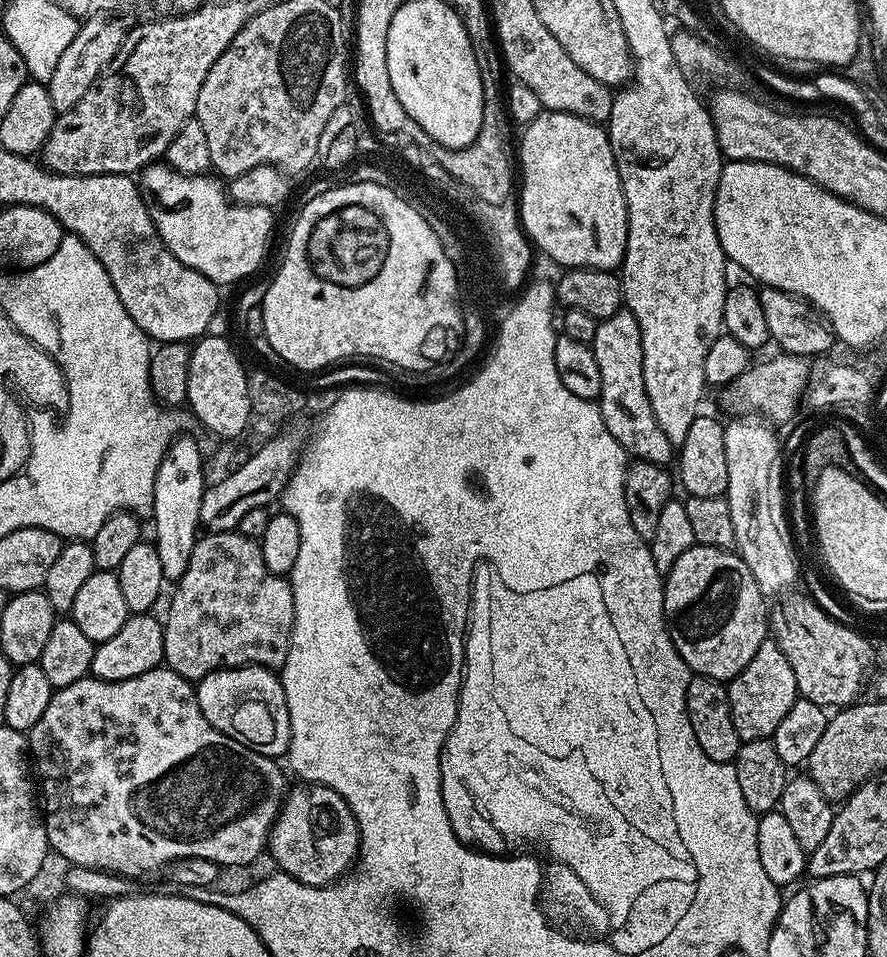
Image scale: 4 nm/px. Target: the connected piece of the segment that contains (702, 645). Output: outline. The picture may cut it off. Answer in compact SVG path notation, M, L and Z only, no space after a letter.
M695 543L690 550L686 550L686 554L682 554L682 558L678 558L678 562L674 562L674 566L663 577L663 582L664 619L668 621L668 633L680 657L688 663L688 667L691 668L693 673L697 676L708 676L712 680L719 680L721 682L732 680L743 670L746 666L746 662L750 662L750 658L754 658L758 646L764 644L770 632L770 608L766 603L765 593L761 592L760 583L754 578L754 574L746 566L744 559L735 551L726 548L711 548L710 546L702 546L701 544Z

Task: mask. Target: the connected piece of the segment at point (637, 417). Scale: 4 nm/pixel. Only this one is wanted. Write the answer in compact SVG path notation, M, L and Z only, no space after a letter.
M619 310L603 317L596 325L594 342L590 347L594 358L598 358L598 370L602 374L598 407L606 422L606 430L614 434L625 453L637 459L651 460L661 466L671 465L674 446L656 425L654 410L646 394L646 382L642 374L642 334L638 318L634 318L634 314L627 310Z

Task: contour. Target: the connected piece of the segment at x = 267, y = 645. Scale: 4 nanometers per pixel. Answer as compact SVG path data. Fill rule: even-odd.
M237 530L230 532L208 532L204 537L193 543L190 555L187 557L188 569L180 580L180 593L172 600L172 609L168 612L168 620L164 627L164 658L167 667L174 669L187 680L199 682L218 668L239 668L246 664L263 664L266 668L279 669L288 657L288 645L292 643L292 623L294 622L294 598L292 585L283 576L276 576L266 566L266 558L262 558L262 550L255 539L243 536Z

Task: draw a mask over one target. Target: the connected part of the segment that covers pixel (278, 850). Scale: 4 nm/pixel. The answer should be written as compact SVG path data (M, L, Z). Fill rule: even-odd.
M300 782L296 789L285 795L283 804L280 805L280 812L276 815L276 821L272 823L272 831L268 837L267 847L272 848L272 856L280 863L278 866L281 873L287 873L301 884L308 884L308 868L320 870L318 858L314 858L312 848L312 836L334 836L334 824L330 824L330 818L322 818L328 810L314 810L316 804L334 804L336 810L350 810L350 806L342 799L337 792L326 787L325 784L311 784Z

